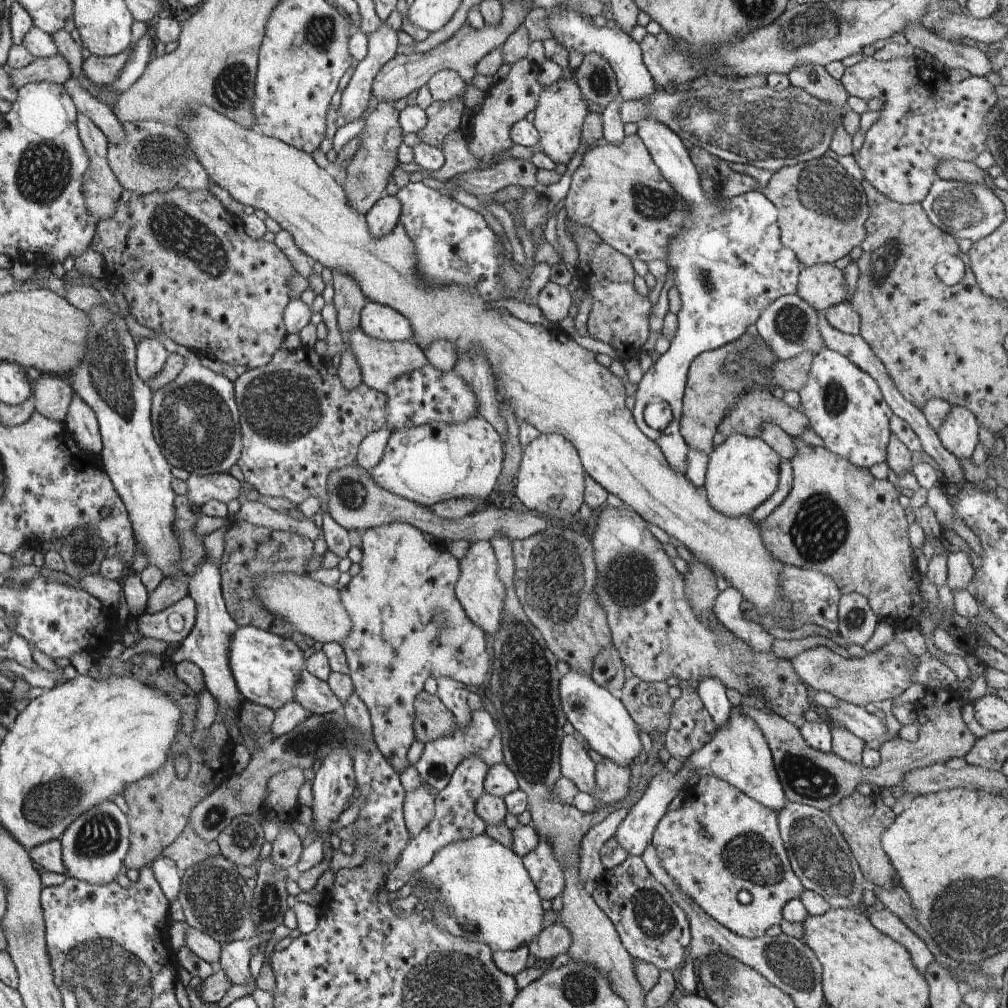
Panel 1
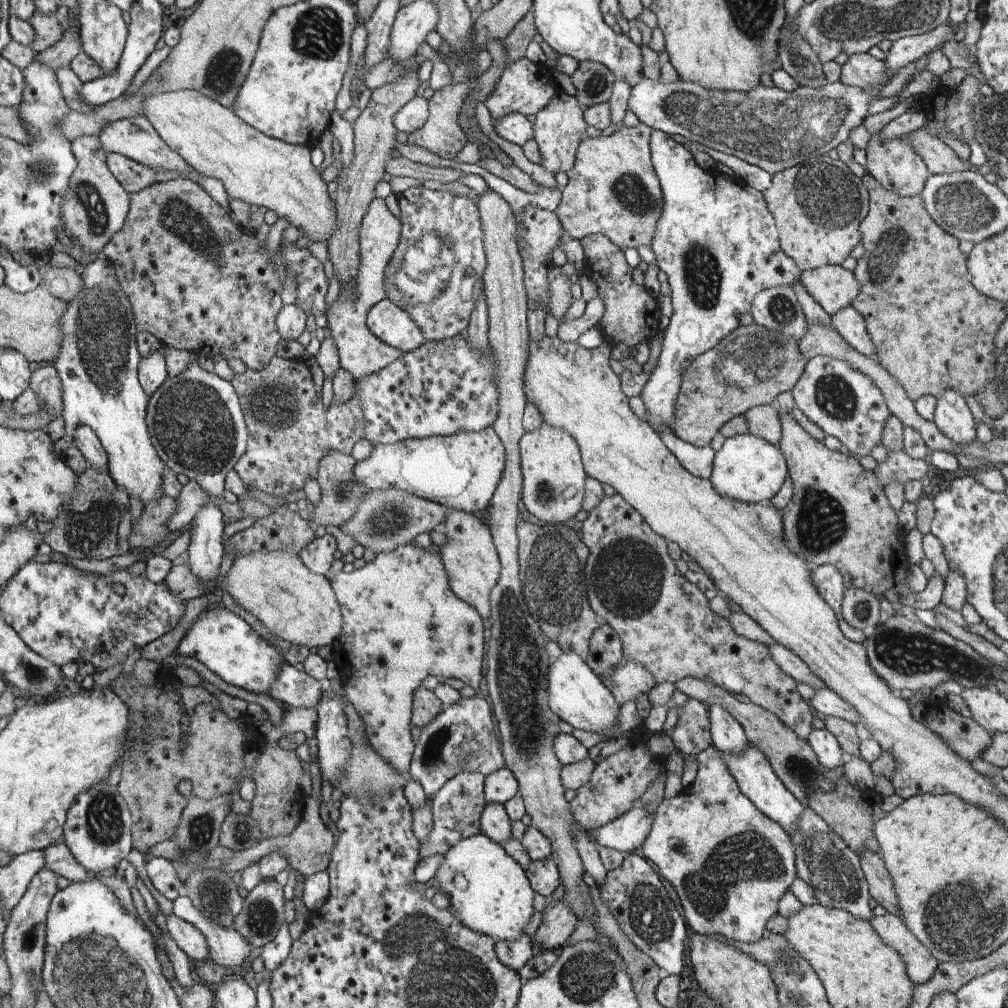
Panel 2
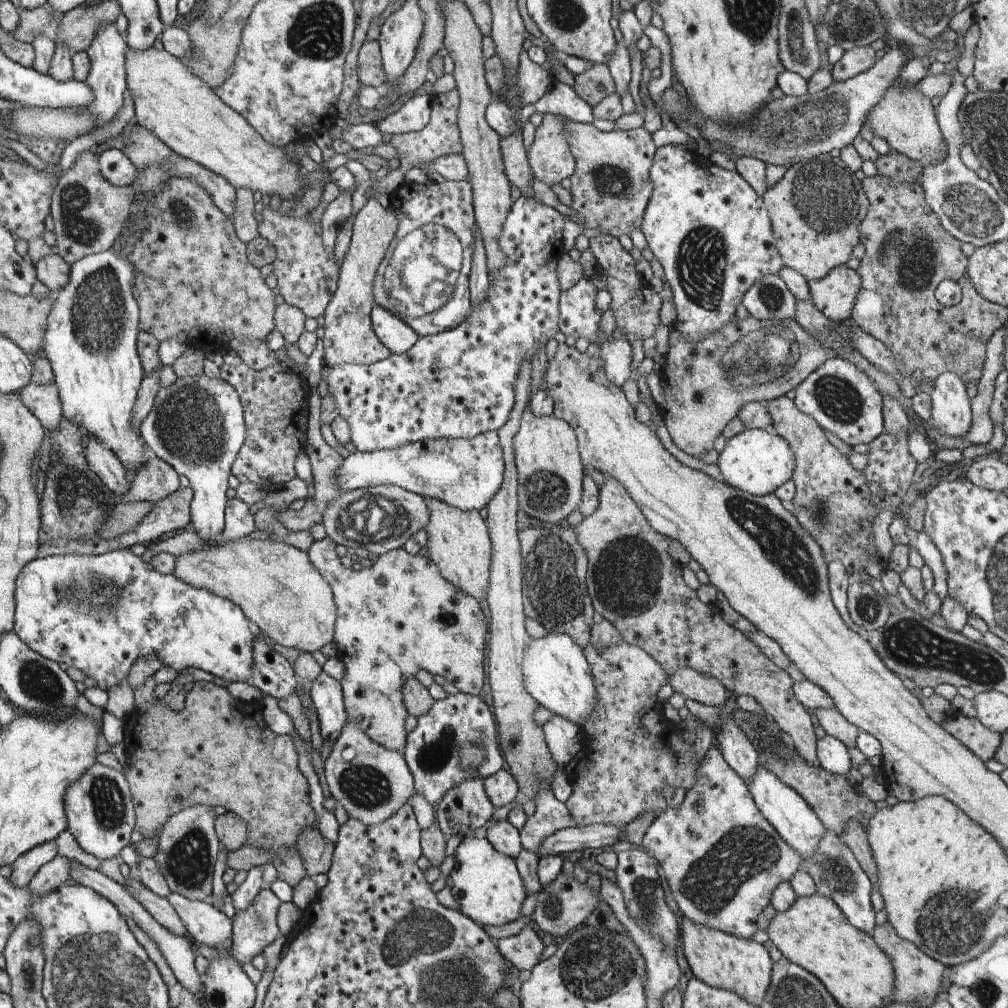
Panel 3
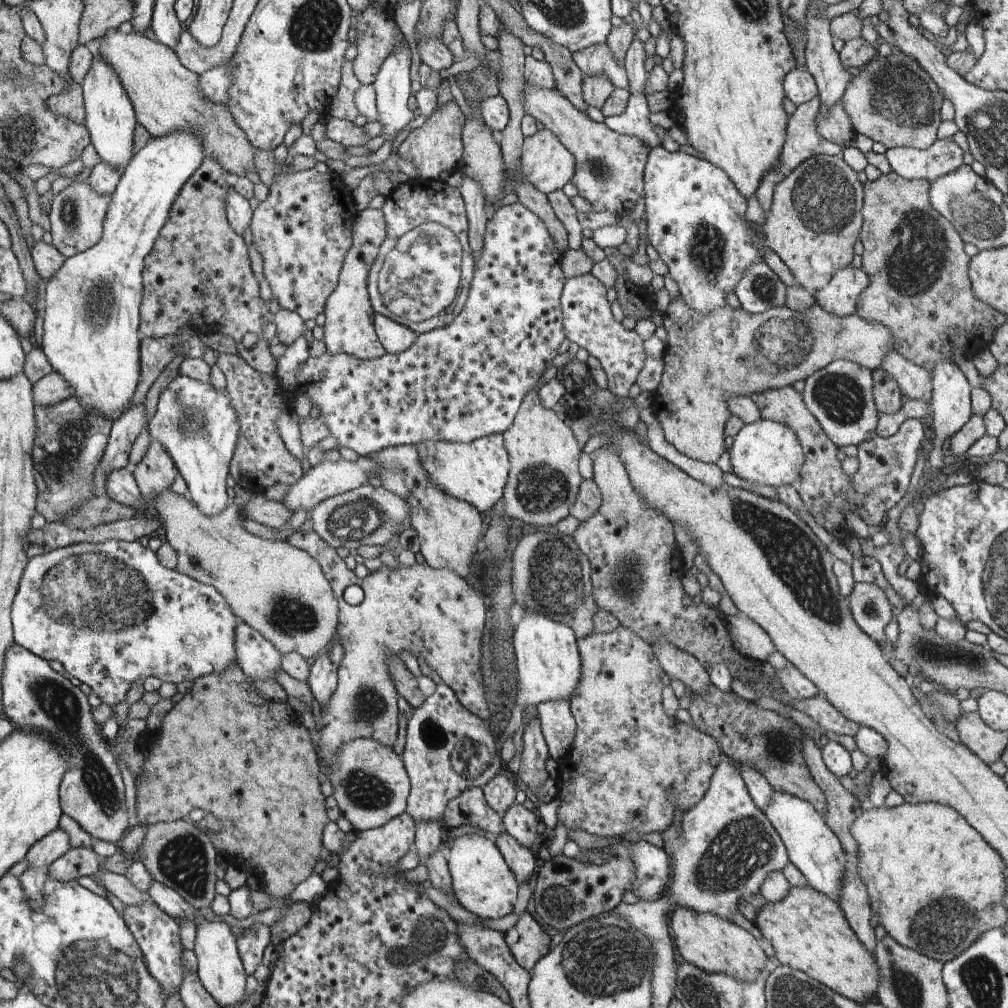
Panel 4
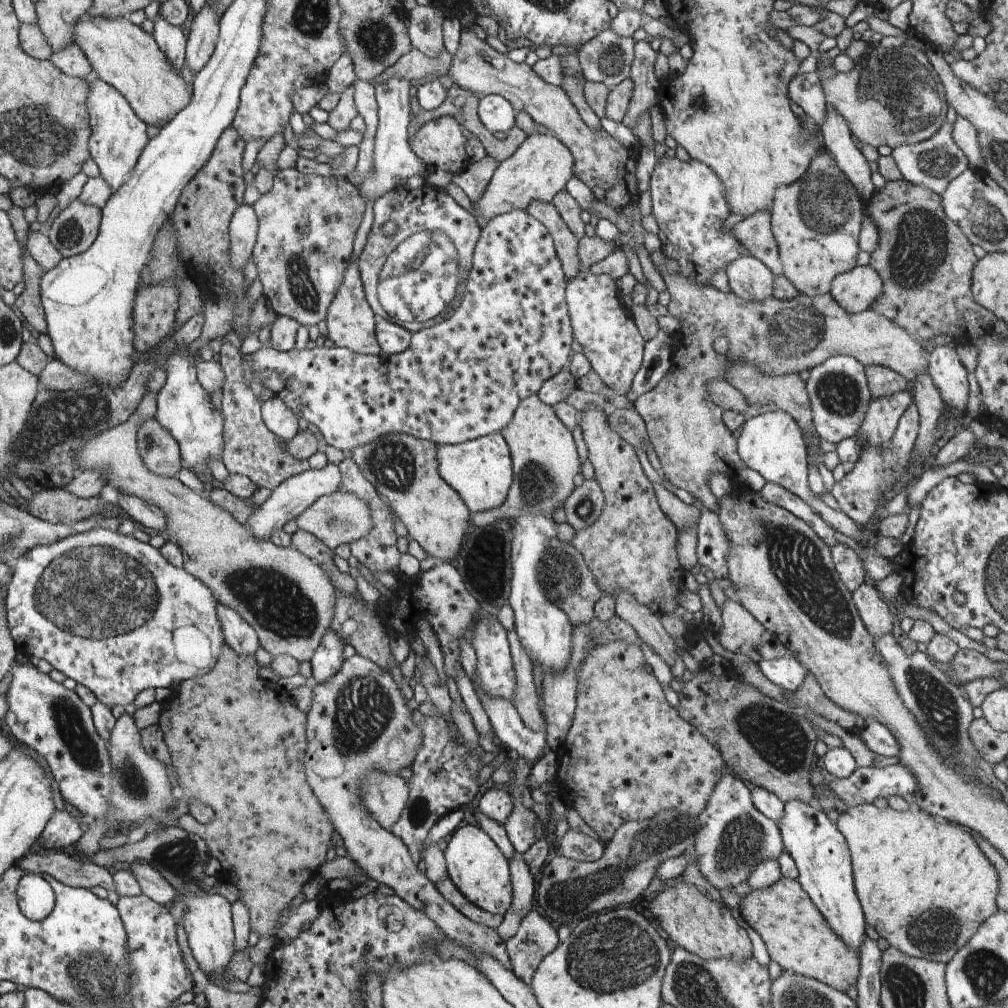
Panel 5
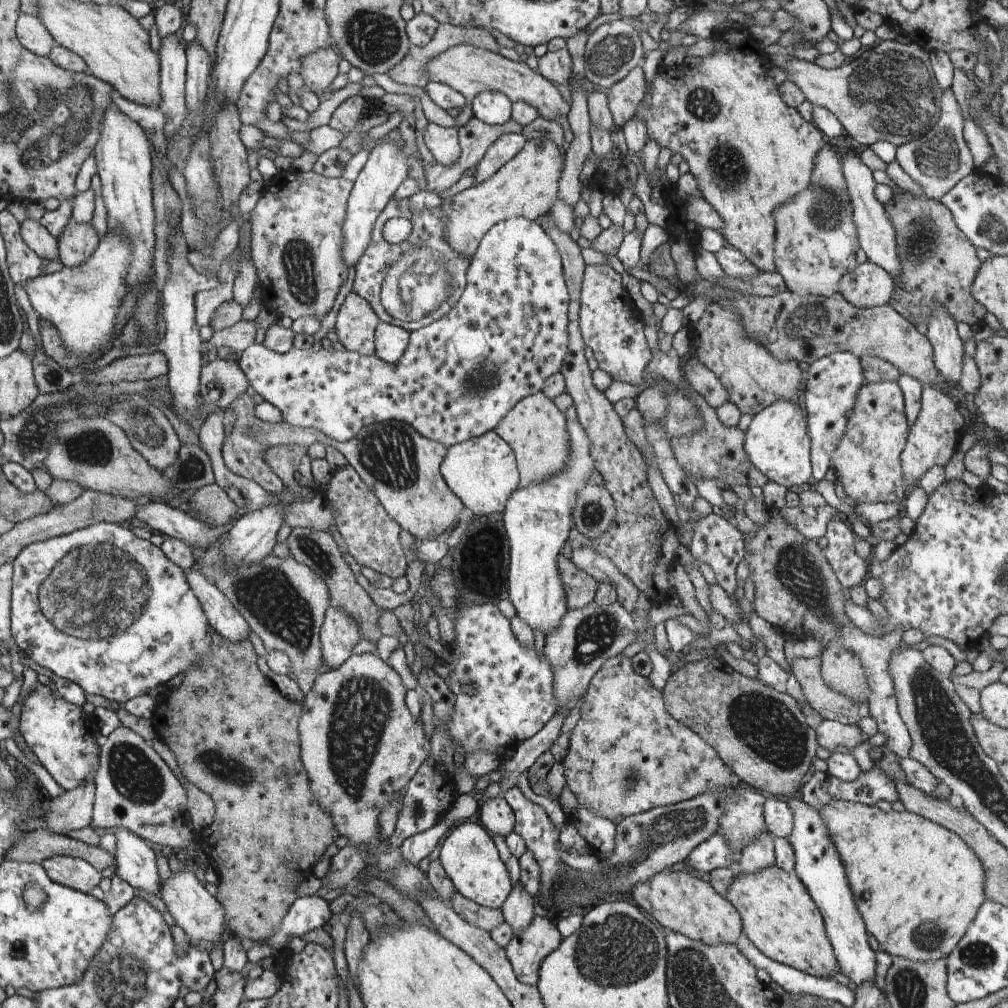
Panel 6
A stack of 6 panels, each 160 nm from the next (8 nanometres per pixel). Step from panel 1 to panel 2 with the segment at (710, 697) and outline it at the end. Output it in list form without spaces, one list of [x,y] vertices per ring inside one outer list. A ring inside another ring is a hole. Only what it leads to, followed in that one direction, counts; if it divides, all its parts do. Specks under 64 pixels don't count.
[[[720,703],[707,708],[712,744],[722,753],[742,752],[748,746],[742,725]]]

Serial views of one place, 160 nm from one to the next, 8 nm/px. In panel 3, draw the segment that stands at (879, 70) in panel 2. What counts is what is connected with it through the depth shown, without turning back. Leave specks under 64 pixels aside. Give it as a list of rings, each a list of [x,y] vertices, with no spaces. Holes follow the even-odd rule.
[[[854,47],[844,51],[840,60],[832,65],[834,81],[842,82],[867,71],[876,64],[878,57],[872,47]]]

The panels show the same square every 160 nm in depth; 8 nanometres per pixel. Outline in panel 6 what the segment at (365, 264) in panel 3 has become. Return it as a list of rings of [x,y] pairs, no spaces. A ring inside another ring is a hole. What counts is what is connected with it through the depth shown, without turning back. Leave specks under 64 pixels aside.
[[[351,291],[340,306],[333,330],[345,349],[370,356],[374,354],[374,332],[380,321],[371,304]]]

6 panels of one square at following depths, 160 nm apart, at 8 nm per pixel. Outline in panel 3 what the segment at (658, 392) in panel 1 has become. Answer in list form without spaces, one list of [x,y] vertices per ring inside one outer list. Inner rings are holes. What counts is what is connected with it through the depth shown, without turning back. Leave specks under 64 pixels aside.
[[[667,144],[658,148],[656,152],[654,166],[651,168],[651,179],[654,181],[654,194],[651,196],[651,202],[648,203],[646,214],[644,215],[644,224],[641,231],[647,240],[647,245],[652,250],[656,260],[664,268],[666,280],[672,289],[674,308],[677,312],[677,321],[674,323],[674,330],[678,331],[685,341],[702,342],[712,333],[716,333],[724,326],[736,320],[736,308],[742,304],[743,296],[746,291],[758,282],[763,276],[778,275],[786,267],[781,254],[777,251],[774,244],[773,228],[768,214],[768,209],[764,206],[763,197],[761,197],[750,186],[742,176],[735,171],[729,171],[714,165],[708,158],[700,156],[697,152],[689,151],[682,145]]]

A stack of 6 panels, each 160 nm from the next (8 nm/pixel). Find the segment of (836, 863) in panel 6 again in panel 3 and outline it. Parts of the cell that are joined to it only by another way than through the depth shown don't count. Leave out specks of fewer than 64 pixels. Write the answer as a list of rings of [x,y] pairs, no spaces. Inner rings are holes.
[[[757,766],[757,771],[746,782],[748,790],[765,819],[778,831],[778,834],[792,848],[799,852],[804,863],[818,848],[825,826],[812,810],[812,807],[793,789],[786,786],[773,772],[766,767]]]

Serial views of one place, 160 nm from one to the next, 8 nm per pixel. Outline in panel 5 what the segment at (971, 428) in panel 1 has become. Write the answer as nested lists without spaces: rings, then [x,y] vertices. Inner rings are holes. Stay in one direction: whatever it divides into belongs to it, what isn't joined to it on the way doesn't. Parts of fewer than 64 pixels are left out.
[[[940,344],[928,354],[926,372],[948,409],[965,410],[968,403],[968,372],[952,346]]]

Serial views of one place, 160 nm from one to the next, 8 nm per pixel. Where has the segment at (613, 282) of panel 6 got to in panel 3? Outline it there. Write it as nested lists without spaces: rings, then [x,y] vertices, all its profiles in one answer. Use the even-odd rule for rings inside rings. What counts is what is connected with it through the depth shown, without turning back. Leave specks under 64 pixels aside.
[[[582,277],[572,288],[565,290],[560,299],[560,332],[577,339],[586,337],[589,342],[596,340],[602,313],[596,308],[596,293],[591,278]],[[608,337],[600,347],[598,355],[603,358],[608,378],[616,386],[621,388],[626,380],[636,377],[636,370],[632,372],[630,367],[632,347],[626,339],[613,340]]]

